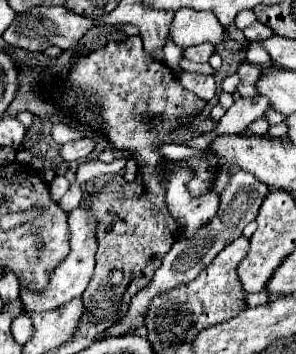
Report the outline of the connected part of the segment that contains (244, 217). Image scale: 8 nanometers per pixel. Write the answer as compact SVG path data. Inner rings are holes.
M239 170L235 174L231 174L227 186L223 192L219 192L219 212L215 216L215 220L211 220L209 224L205 224L199 232L195 232L189 238L181 238L177 240L171 250L165 254L163 264L159 266L159 270L155 272L155 278L151 280L151 286L147 286L145 290L137 292L137 296L131 300L131 308L127 312L127 318L119 320L115 326L111 326L107 332L103 332L103 336L119 336L119 334L133 334L137 326L143 324L143 314L147 312L147 304L149 300L153 300L155 296L159 296L159 292L167 292L179 284L191 282L207 264L211 264L211 260L217 256L219 250L223 250L227 244L231 244L235 238L239 238L243 234L243 228L255 220L263 198L267 196L269 186L261 180L257 180L251 172Z

